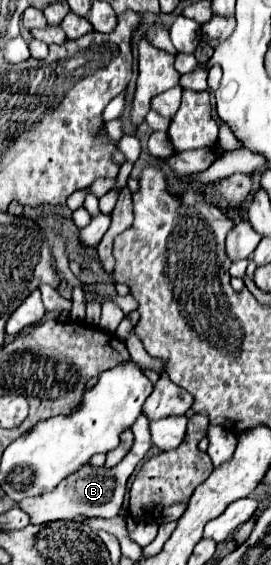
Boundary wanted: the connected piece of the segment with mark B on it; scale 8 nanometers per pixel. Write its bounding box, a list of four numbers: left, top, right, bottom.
[18,414,152,524]

